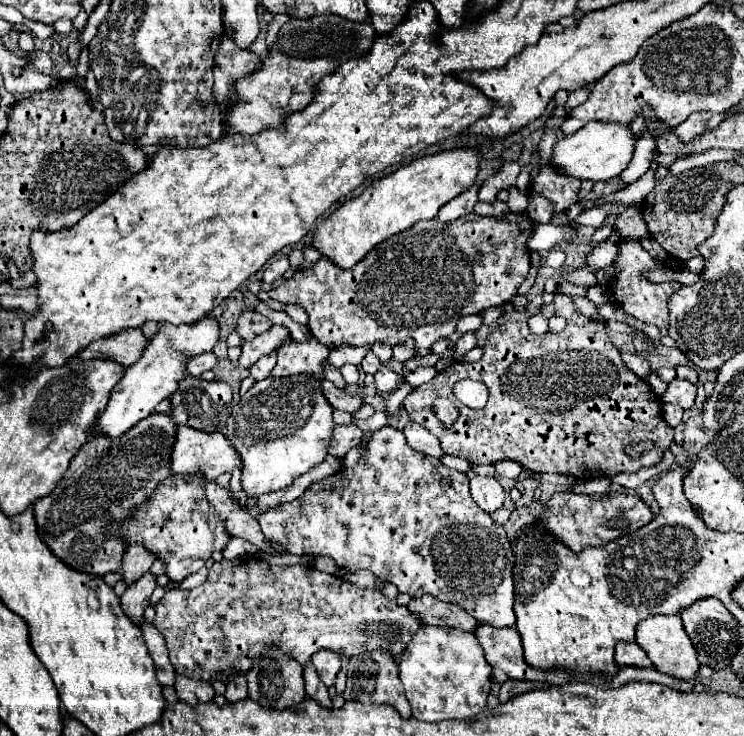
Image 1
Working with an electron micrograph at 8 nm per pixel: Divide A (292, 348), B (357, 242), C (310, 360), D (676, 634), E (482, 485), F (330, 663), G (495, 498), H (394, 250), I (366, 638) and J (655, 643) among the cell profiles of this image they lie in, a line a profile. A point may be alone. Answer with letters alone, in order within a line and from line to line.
A C
B
D J
E G
F
H
I

